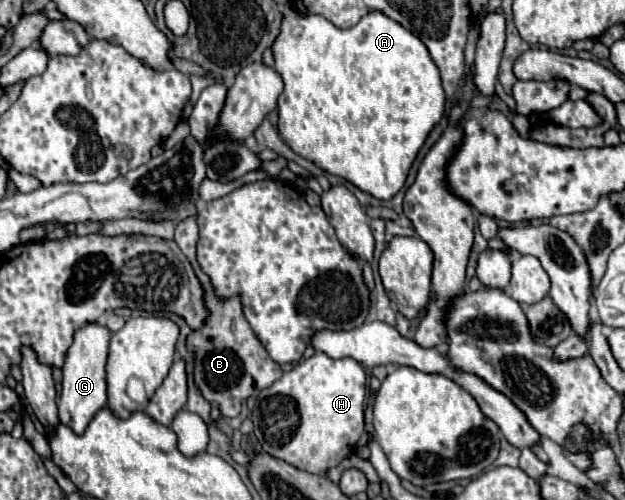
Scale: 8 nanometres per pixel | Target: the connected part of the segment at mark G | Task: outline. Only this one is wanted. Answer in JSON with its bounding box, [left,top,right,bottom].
[59,325,111,435]

